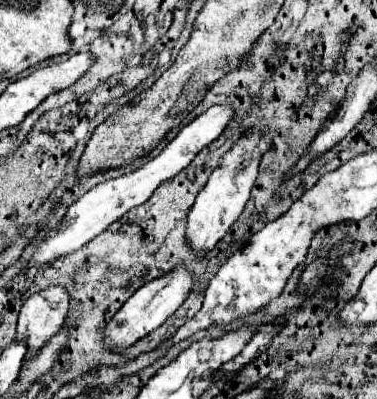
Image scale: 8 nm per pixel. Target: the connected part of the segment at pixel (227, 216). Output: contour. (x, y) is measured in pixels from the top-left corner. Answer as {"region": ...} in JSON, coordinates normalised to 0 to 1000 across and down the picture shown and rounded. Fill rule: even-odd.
{"region":[[[679,316],[668,336],[637,346],[621,356],[615,376],[599,381],[589,416],[573,421],[541,466],[541,476],[525,486],[504,536],[499,536],[499,561],[493,561],[493,602],[504,607],[504,627],[520,627],[520,637],[552,637],[610,576],[610,566],[631,551],[642,536],[663,476],[674,466],[679,436],[684,436],[684,411],[695,386],[716,371],[716,336],[700,336],[695,316]]]}

